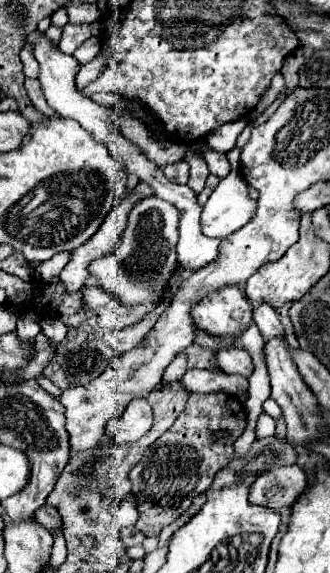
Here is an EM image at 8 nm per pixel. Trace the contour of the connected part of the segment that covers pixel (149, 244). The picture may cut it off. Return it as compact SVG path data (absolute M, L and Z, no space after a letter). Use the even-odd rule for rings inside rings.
M148 196L140 204L136 204L128 216L128 226L118 246L118 252L98 258L96 262L90 264L90 274L98 280L98 286L116 294L120 302L128 308L136 304L154 306L160 300L160 294L164 292L178 264L176 258L178 220L180 212L176 210L176 206L160 200L158 196ZM160 214L162 214L162 226L158 226Z

